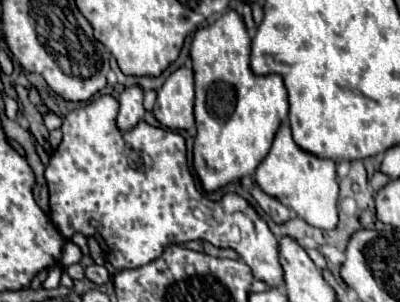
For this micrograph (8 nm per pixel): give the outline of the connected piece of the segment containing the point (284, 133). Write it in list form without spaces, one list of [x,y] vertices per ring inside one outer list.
[[[284,123],[272,143],[270,153],[258,165],[254,173],[254,183],[266,193],[276,197],[286,207],[294,209],[298,217],[318,229],[332,229],[338,223],[338,175],[336,165],[330,159],[318,159],[306,151],[302,151],[290,133],[288,123]]]

